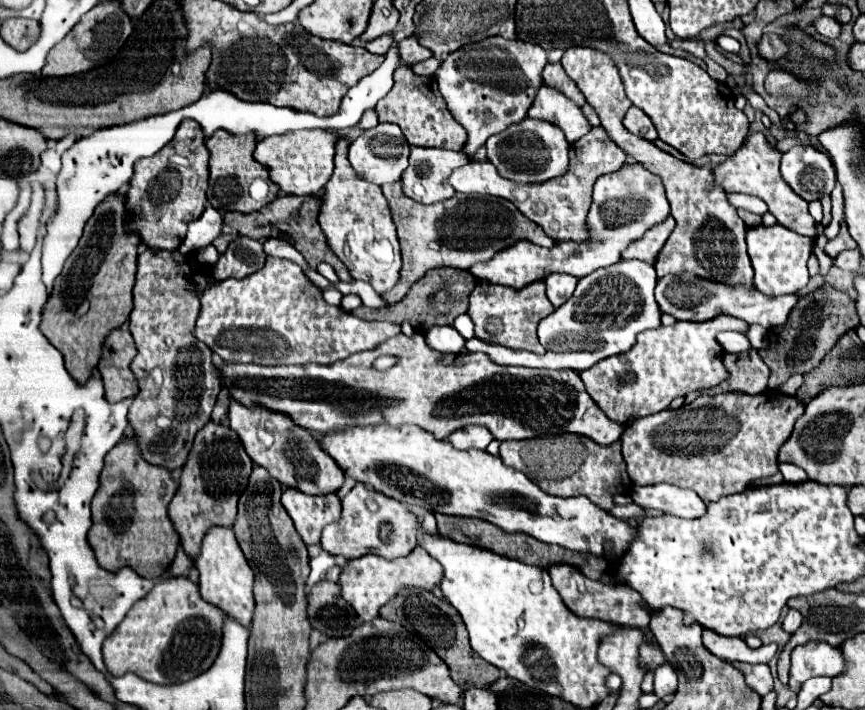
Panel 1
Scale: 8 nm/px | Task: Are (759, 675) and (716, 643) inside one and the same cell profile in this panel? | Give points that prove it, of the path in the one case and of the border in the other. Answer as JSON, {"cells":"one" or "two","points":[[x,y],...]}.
{"cells":"two","points":[[732,663],[735,663],[735,661],[739,661],[740,663],[749,663],[750,665],[758,665],[759,663],[764,663],[765,665],[769,664]]}

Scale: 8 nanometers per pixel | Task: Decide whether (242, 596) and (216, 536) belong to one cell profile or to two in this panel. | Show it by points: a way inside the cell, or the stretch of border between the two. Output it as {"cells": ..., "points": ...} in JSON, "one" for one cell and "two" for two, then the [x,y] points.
{"cells":"one","points":[[232,586]]}

